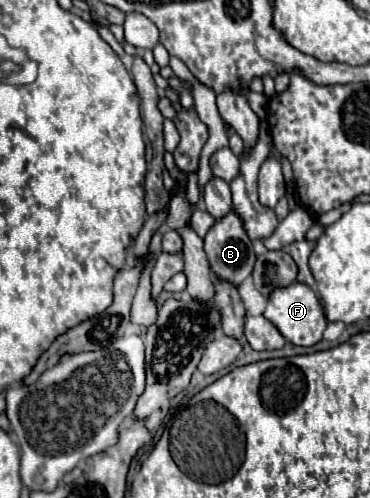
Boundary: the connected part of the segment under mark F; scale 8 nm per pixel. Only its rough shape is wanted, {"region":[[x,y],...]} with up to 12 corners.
{"region":[[302,282],[276,288],[264,316],[296,346],[314,346],[328,324]]}

